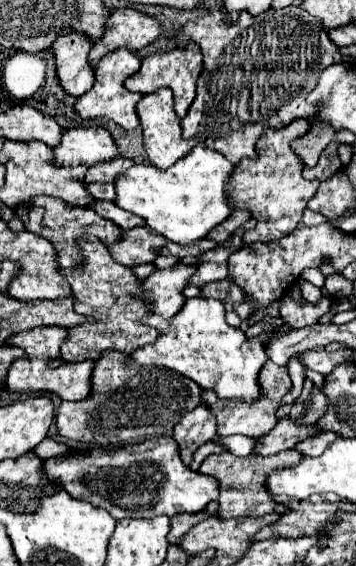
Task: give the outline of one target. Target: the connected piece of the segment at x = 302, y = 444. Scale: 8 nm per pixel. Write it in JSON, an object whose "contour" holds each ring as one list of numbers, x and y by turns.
{"contour":[[317,433,317,435,311,435,311,437,307,437,307,439,303,439,303,441,299,441,299,445,295,445,295,449,297,451,303,451,303,455,321,455,325,449,327,449,327,445,331,443,331,441,335,441,339,435,335,435,335,433]]}

